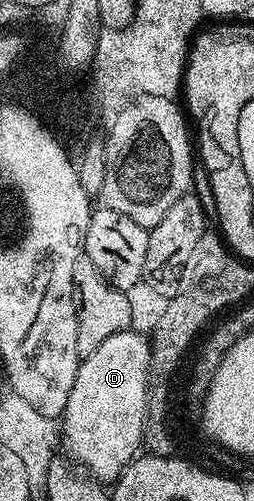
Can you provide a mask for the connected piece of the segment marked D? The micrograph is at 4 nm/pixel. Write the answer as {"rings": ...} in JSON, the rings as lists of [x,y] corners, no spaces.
{"rings":[[[122,330],[109,336],[109,340],[105,340],[105,344],[97,348],[97,352],[80,361],[77,380],[73,380],[73,392],[69,392],[69,404],[61,419],[61,446],[67,449],[66,457],[72,463],[80,462],[88,475],[103,484],[114,483],[120,472],[133,461],[143,446],[144,422],[147,421],[151,343],[144,335],[142,338],[137,330]]]}

